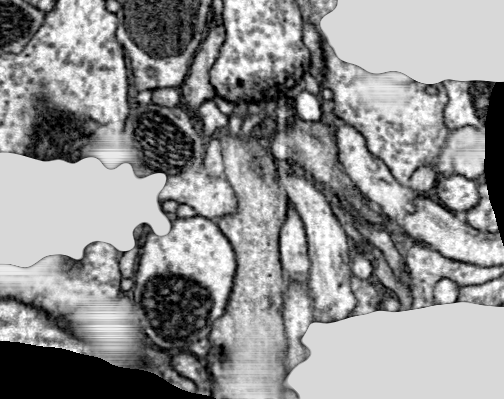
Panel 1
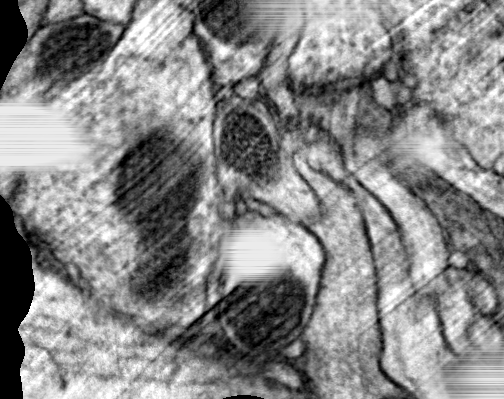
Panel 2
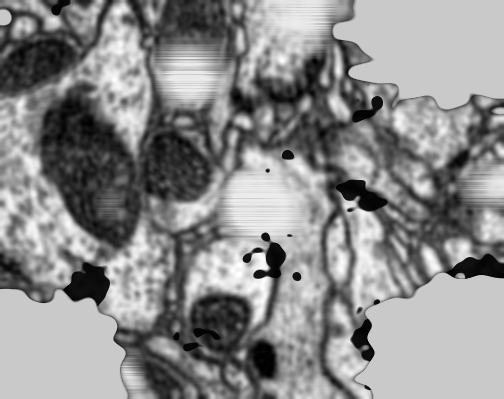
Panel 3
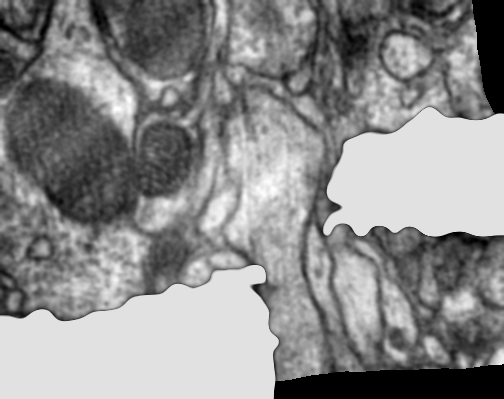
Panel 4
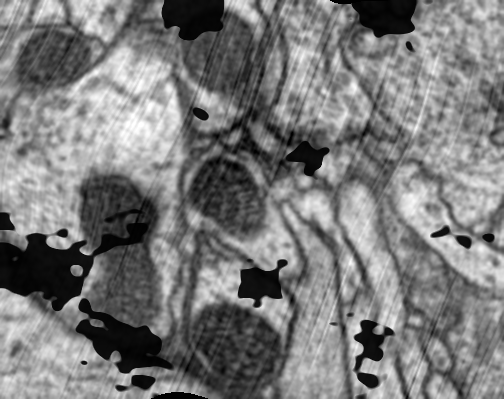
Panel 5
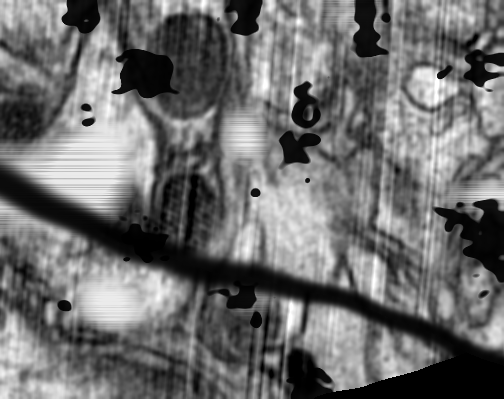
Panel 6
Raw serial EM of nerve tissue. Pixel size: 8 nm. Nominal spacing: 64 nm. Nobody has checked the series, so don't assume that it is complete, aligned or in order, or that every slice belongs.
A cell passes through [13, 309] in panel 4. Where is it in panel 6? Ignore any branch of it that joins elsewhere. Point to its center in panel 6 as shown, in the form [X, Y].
[50, 310]

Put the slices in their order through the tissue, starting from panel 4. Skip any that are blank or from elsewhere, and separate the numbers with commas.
4, 6, 3, 1, 2, 5

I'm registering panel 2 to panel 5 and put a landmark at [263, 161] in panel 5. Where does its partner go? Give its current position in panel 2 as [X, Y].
[274, 115]

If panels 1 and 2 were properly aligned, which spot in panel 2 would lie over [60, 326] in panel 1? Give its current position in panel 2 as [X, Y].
[153, 345]

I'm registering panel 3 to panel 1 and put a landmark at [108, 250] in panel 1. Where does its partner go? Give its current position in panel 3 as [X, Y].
[150, 279]

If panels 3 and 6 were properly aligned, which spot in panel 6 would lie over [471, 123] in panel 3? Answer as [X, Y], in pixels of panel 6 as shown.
[474, 152]

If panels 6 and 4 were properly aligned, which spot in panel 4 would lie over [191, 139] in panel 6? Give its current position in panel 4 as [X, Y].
[170, 97]

